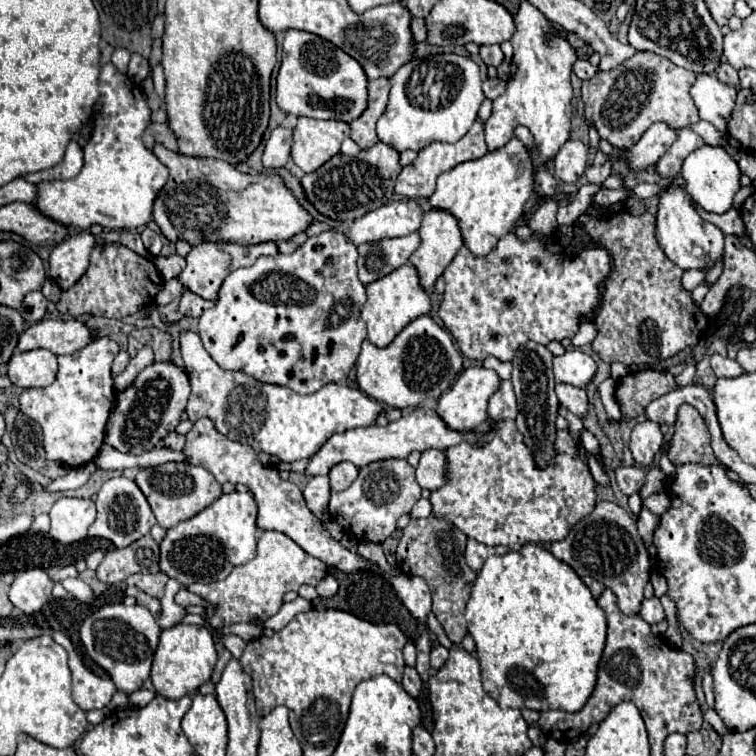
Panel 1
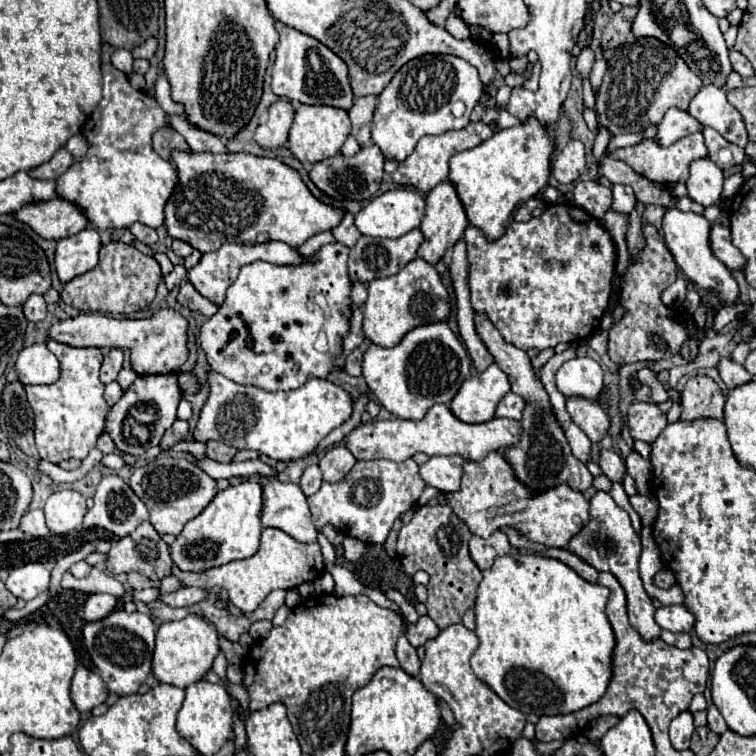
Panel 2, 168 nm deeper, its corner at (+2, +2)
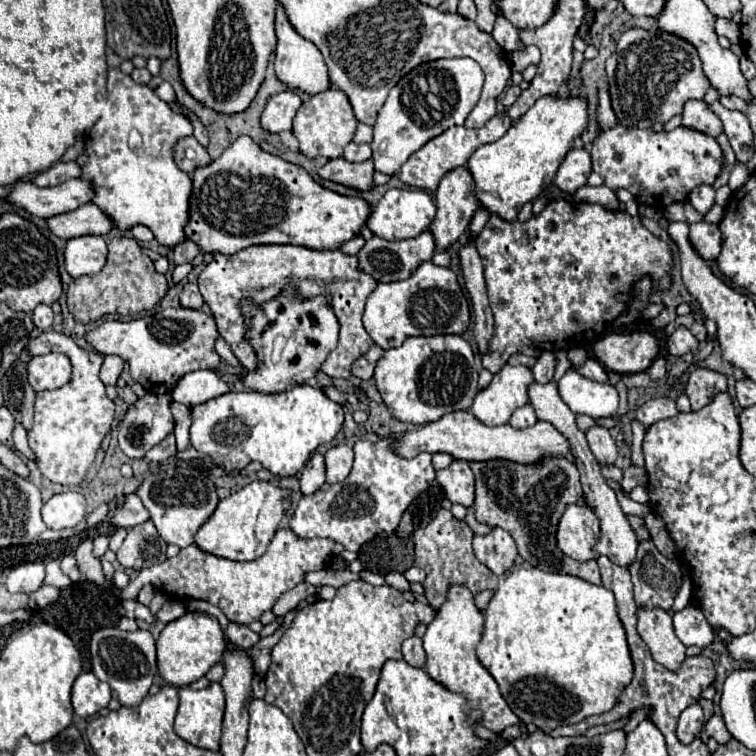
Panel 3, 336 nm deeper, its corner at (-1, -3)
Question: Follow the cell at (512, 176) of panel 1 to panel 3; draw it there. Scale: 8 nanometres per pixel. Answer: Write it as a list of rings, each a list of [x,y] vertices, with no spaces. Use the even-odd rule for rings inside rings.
[[[540,98],[500,140],[480,146],[468,158],[466,168],[474,178],[480,206],[506,222],[516,222],[520,208],[552,184],[572,140],[584,132],[586,124],[588,114],[582,98]]]

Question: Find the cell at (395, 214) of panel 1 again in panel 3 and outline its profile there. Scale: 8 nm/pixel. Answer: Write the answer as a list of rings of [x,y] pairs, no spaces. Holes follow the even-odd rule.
[[[394,188],[394,190],[388,190],[382,196],[378,206],[368,216],[366,226],[378,238],[384,238],[384,240],[406,240],[406,238],[414,238],[414,236],[422,234],[424,230],[428,230],[430,222],[434,220],[434,214],[436,214],[436,206],[434,206],[434,200],[432,200],[432,196],[428,192]]]

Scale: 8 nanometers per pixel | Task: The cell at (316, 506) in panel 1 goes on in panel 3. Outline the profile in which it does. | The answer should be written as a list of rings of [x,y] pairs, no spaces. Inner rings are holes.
[[[314,454],[304,470],[302,470],[302,476],[300,476],[300,488],[302,488],[302,494],[314,494],[326,480],[326,470],[324,470],[324,458],[320,454]]]

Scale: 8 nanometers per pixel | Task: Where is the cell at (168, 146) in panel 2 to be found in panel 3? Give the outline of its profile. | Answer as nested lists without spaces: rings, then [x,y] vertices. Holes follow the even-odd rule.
[[[194,136],[180,138],[174,144],[174,160],[176,166],[186,174],[192,174],[198,166],[206,166],[212,162],[206,148]]]

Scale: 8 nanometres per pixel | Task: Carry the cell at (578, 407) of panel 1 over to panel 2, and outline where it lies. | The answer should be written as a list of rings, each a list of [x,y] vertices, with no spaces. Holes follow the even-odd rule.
[[[567,397],[567,413],[571,415],[573,423],[593,441],[599,443],[609,433],[609,417],[599,407],[597,401],[579,399],[579,397]]]

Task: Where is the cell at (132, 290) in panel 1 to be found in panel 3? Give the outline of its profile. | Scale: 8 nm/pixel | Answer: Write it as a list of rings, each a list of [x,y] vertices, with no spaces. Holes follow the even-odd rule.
[[[116,238],[108,244],[108,262],[94,276],[76,278],[68,286],[68,310],[80,322],[98,320],[104,314],[138,314],[144,310],[152,310],[166,296],[168,282],[164,274],[154,270],[152,260],[140,250],[134,238]]]

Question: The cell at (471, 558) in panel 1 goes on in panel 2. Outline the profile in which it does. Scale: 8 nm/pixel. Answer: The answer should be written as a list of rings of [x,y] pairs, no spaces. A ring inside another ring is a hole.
[[[502,531],[494,532],[493,535],[487,537],[487,539],[483,539],[483,537],[479,537],[479,535],[473,535],[471,541],[469,541],[471,557],[473,557],[473,561],[477,563],[477,567],[479,567],[481,571],[491,569],[495,557],[497,557],[497,555],[507,555],[509,549],[511,549],[509,539]],[[499,541],[501,541],[501,549],[499,549]],[[503,545],[505,545],[505,547],[503,547]]]

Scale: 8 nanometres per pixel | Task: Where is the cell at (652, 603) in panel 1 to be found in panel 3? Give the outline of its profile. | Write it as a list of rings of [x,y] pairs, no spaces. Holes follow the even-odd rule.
[[[686,606],[684,610],[674,612],[672,620],[674,620],[674,632],[684,646],[704,648],[714,640],[714,630],[706,622],[698,606]]]

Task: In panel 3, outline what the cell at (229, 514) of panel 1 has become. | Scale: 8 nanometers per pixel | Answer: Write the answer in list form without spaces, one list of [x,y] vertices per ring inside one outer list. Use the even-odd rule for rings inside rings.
[[[254,480],[246,484],[238,492],[218,502],[214,514],[194,534],[196,546],[206,554],[214,554],[218,558],[228,558],[238,562],[260,558],[266,552],[270,538],[278,530],[280,520],[290,506],[286,498],[288,498],[288,492],[274,486],[272,482]]]

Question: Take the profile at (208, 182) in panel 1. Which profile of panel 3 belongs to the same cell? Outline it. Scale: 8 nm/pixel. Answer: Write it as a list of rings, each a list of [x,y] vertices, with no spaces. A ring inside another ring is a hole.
[[[240,136],[228,150],[224,150],[224,154],[210,162],[208,166],[202,166],[202,168],[196,168],[194,174],[192,174],[192,182],[194,182],[194,188],[192,188],[192,196],[190,196],[190,218],[188,218],[188,224],[184,226],[184,234],[188,240],[192,240],[194,244],[198,244],[198,248],[202,252],[210,252],[210,254],[236,254],[238,250],[242,248],[248,248],[248,246],[256,246],[256,244],[294,244],[294,246],[304,246],[304,248],[314,248],[314,250],[336,250],[342,242],[346,240],[352,240],[358,230],[366,224],[366,218],[370,214],[370,206],[362,200],[362,198],[356,198],[356,196],[340,196],[336,192],[330,192],[326,188],[322,188],[320,184],[316,184],[310,174],[296,166],[296,164],[290,164],[278,156],[272,156],[268,152],[264,152],[260,146],[256,146],[252,142],[250,136]]]

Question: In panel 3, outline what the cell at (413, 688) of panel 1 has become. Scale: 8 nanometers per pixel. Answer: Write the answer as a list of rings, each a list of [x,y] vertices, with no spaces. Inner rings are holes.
[[[412,636],[408,640],[402,642],[402,656],[404,660],[414,666],[414,668],[422,668],[424,662],[426,662],[426,654],[424,654],[424,648],[422,648],[422,640]]]

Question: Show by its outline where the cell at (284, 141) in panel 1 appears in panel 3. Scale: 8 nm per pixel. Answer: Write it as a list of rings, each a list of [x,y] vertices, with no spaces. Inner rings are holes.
[[[292,90],[272,96],[260,118],[262,130],[272,132],[272,134],[292,130],[292,120],[296,116],[300,104],[302,104],[302,100],[300,100],[298,92],[292,92]]]

